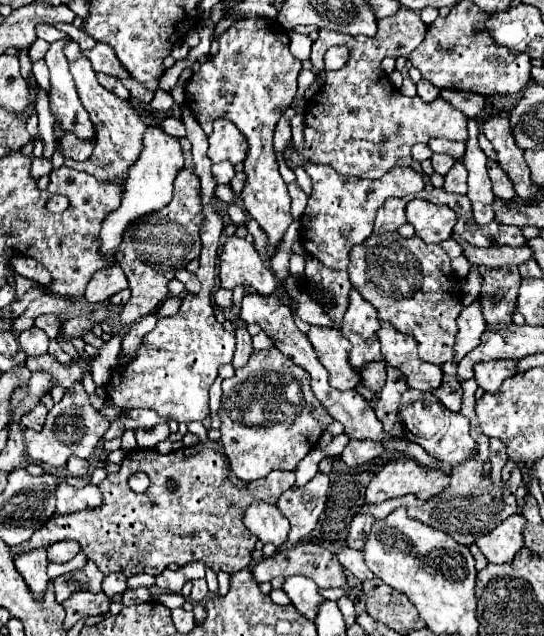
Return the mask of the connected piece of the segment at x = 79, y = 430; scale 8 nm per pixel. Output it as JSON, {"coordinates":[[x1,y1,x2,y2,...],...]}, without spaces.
{"coordinates":[[75,382,75,386,63,396,63,400,49,410,47,422,41,432,25,430,27,456,33,462,45,462,53,468,63,468,71,454,77,458,89,458,95,452,95,448,107,428,109,428,109,420,91,406,83,384]]}

